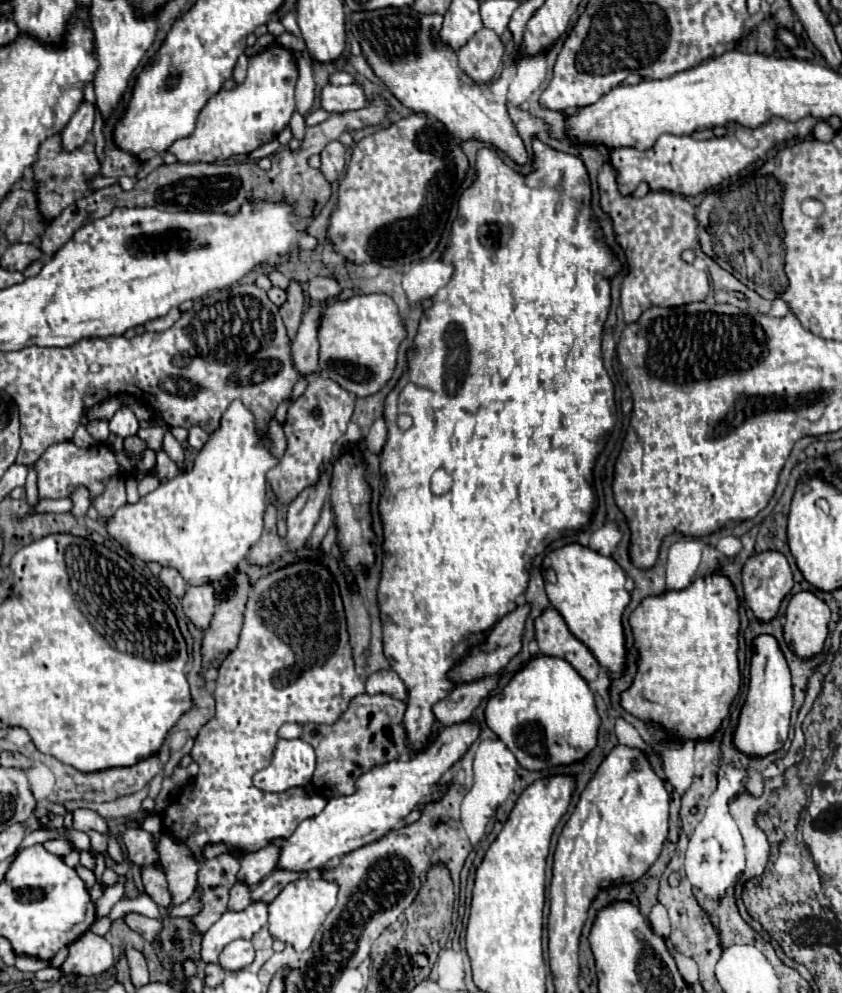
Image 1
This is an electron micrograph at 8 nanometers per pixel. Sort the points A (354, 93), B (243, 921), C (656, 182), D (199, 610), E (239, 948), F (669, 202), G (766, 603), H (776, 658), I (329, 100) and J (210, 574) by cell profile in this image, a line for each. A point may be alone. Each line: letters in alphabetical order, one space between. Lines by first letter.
A I
B
C
D
E
F
G
H
J

